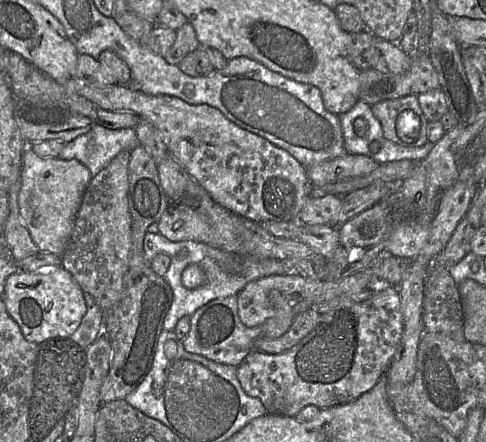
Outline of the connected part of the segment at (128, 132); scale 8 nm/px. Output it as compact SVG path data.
M94 124L87 133L65 143L58 157L80 161L95 176L120 152L130 152L139 144L135 128L109 129Z

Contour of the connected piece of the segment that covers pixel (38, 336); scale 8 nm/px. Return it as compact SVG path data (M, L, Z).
M61 265L32 272L18 270L7 278L2 298L24 338L37 344L52 338L70 338L87 310L83 290Z

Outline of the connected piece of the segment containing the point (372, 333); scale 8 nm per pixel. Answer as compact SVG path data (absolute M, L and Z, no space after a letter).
M385 286L376 290L368 299L354 303L346 307L339 307L326 313L321 313L319 321L315 328L304 337L297 345L281 354L269 354L259 350L251 351L237 366L237 378L243 390L252 397L261 400L268 413L280 414L284 416L295 417L305 406L315 405L320 409L345 404L354 401L362 394L371 390L379 380L385 376L391 361L396 353L397 346L402 338L404 330L403 315L401 312L401 299L399 287Z

